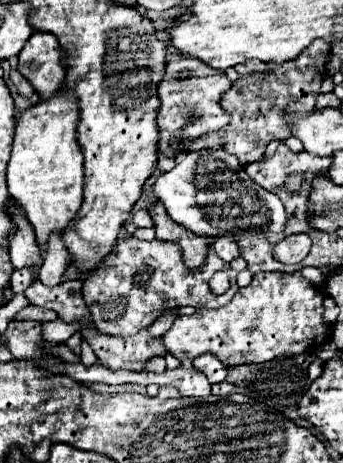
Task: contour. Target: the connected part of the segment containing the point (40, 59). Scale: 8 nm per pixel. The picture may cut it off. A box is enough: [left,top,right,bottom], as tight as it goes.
[18,31,66,99]

